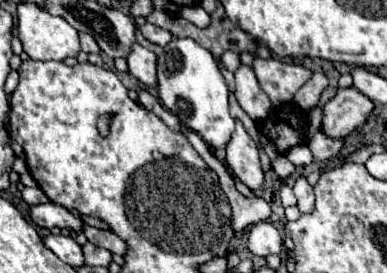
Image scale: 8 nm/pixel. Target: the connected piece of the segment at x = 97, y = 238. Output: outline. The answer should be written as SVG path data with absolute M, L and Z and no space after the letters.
M87 226L87 228L83 228L83 234L87 236L87 240L89 240L91 244L103 246L103 248L111 250L113 254L121 254L121 256L123 256L125 252L129 252L129 246L125 244L125 240L121 240L117 234L109 232L109 230L99 230L99 228Z

